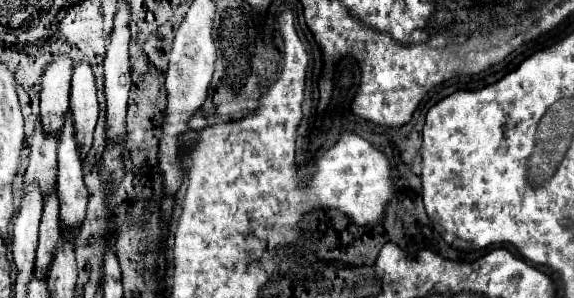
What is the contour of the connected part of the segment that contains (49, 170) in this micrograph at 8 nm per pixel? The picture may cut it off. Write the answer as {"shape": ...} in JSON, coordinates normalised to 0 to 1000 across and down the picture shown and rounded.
{"shape":[[[68,399],[51,473],[54,513],[51,513],[51,560],[44,574],[44,601],[64,607],[75,661],[82,654],[82,634],[96,621],[96,500],[99,500],[99,466],[75,440]]]}

